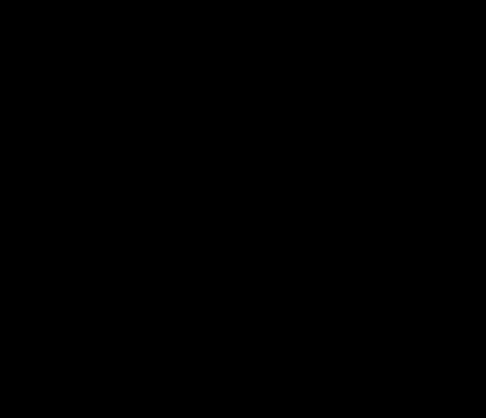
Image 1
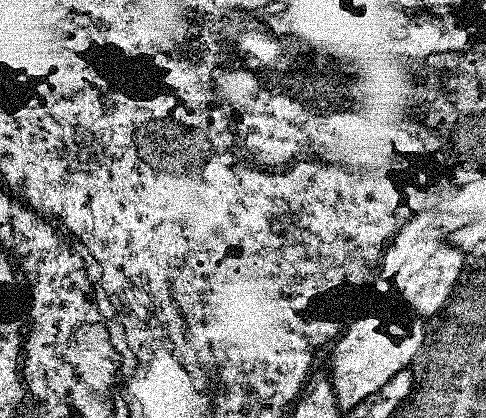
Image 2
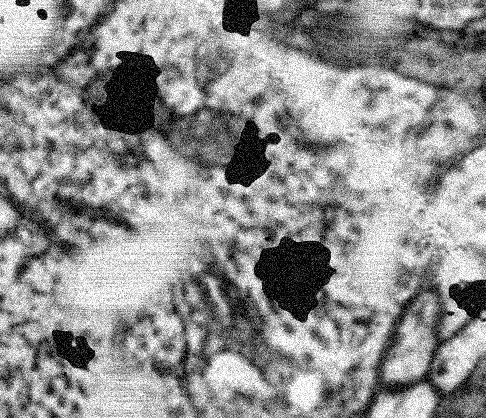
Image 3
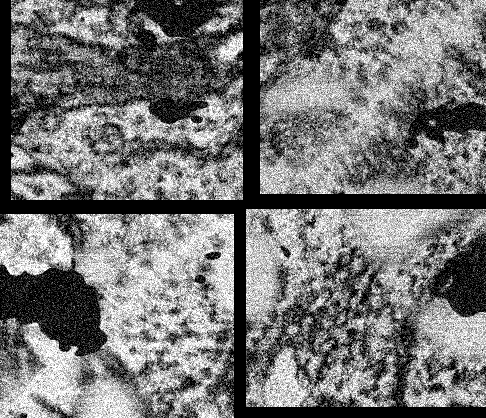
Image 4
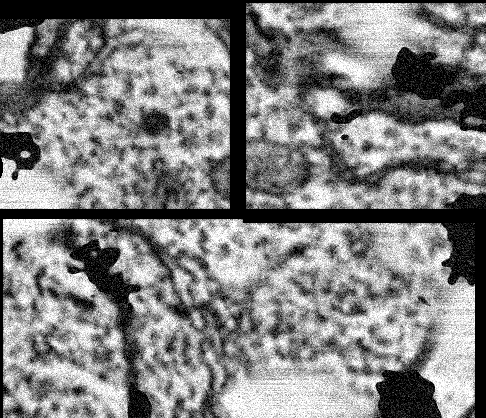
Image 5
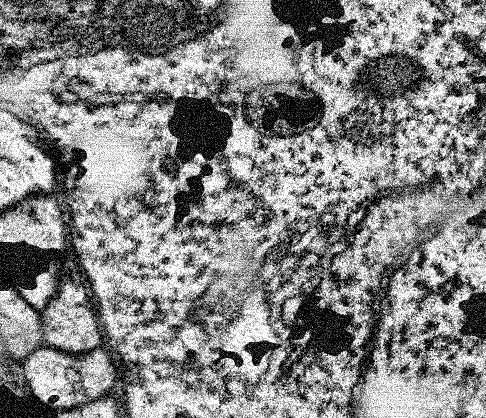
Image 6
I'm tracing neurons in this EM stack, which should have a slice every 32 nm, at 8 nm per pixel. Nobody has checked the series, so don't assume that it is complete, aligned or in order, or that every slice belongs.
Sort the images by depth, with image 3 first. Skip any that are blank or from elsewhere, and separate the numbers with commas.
3, 6, 4, 5, 2

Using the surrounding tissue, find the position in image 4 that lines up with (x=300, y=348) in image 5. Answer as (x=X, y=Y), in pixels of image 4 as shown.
(x=215, y=339)

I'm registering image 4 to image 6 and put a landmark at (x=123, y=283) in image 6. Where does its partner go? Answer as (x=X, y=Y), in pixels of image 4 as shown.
(x=152, y=349)

